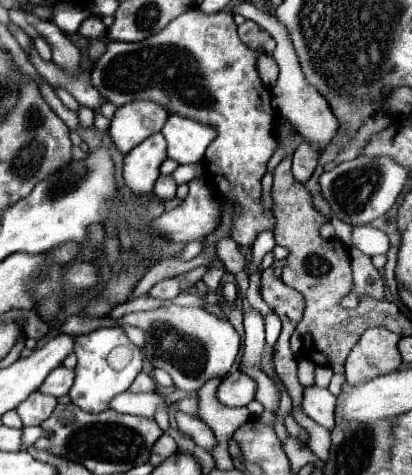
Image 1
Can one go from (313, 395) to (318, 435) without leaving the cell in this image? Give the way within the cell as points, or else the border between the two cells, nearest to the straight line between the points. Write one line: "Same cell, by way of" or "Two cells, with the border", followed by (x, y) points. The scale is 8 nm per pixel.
Two cells, with the border (301, 407), (301, 409), (312, 420), (314, 420), (314, 422), (317, 422), (319, 425), (325, 426), (325, 429), (331, 431)

